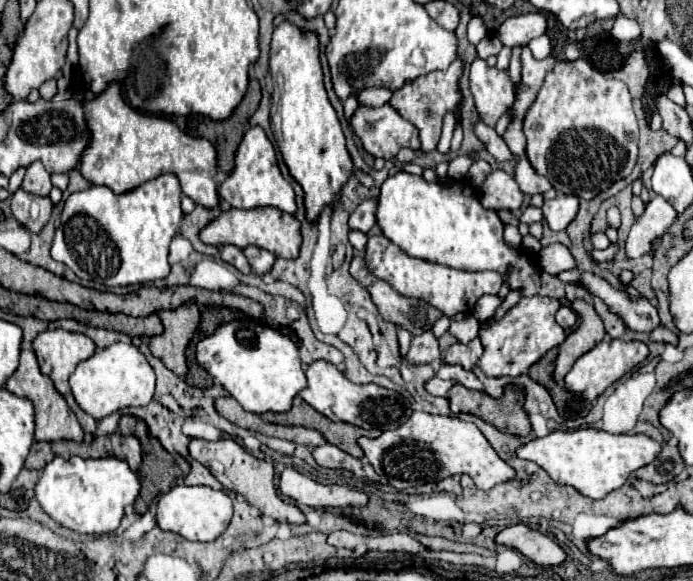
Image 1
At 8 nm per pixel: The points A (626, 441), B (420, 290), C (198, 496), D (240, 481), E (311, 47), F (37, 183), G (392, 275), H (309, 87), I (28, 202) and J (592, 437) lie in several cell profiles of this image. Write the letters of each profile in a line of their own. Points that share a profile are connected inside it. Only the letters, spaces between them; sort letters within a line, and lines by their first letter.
A J
B G
C
D
E H
F
I

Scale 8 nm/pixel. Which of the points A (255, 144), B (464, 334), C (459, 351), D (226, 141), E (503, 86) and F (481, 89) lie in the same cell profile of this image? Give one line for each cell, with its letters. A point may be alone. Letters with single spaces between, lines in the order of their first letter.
A
B
C
D
E F

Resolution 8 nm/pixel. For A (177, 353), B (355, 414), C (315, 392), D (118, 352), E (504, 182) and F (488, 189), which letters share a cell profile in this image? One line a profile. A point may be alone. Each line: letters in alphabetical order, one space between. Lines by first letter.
A
B C
D
E F

